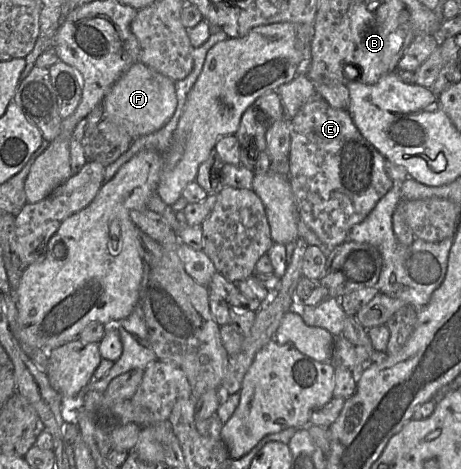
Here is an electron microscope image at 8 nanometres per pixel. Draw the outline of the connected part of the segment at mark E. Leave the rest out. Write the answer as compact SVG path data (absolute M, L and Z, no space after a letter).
M321 96L306 102L290 120L289 181L300 220L332 251L347 239L352 227L372 211L393 186L385 169L384 156L359 132L349 111L330 106Z

